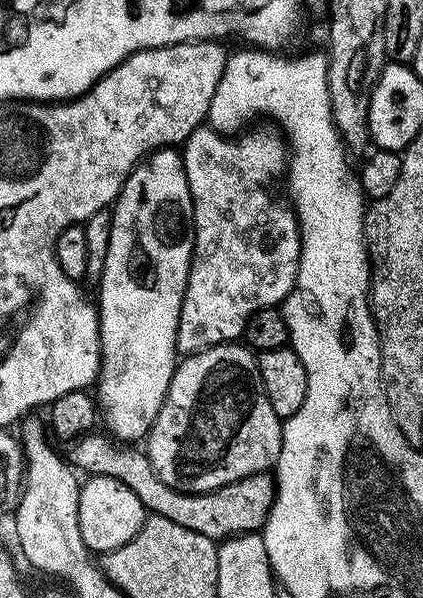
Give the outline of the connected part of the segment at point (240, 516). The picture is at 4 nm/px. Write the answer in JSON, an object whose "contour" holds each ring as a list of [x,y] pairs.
{"contour":[[[89,433],[75,440],[66,454],[67,462],[77,472],[88,471],[84,473],[92,477],[109,475],[112,481],[126,485],[138,497],[138,501],[142,501],[145,512],[166,517],[166,521],[174,521],[182,525],[182,529],[190,529],[213,541],[259,532],[268,519],[272,503],[276,500],[276,480],[268,471],[247,475],[230,485],[203,491],[200,495],[189,495],[175,491],[166,485],[166,481],[159,479],[143,450],[135,451],[132,448],[135,446],[121,445],[107,434],[96,434]]]}

